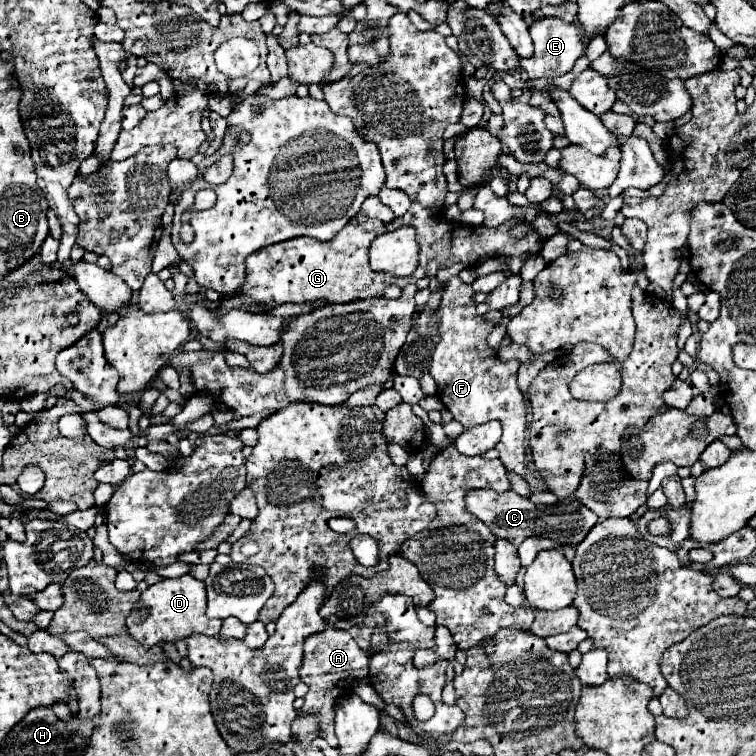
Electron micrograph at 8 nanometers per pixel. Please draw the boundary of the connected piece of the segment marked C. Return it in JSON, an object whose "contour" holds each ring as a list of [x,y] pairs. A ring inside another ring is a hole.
{"contour":[[[470,489],[464,497],[464,503],[466,503],[466,511],[472,513],[474,517],[478,517],[482,523],[486,523],[496,537],[504,537],[516,547],[526,537],[532,537],[532,535],[550,537],[558,545],[566,545],[566,543],[578,545],[586,537],[586,533],[598,523],[596,513],[586,509],[574,497],[566,497],[566,499],[558,501],[556,505],[534,507],[526,497],[516,495],[512,489],[508,489],[504,493],[496,493],[492,489]]]}

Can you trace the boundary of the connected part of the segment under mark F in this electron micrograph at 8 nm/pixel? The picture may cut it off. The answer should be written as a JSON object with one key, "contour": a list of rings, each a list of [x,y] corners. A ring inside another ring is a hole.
{"contour":[[[450,277],[442,289],[442,299],[436,309],[436,317],[440,319],[438,331],[440,341],[436,345],[430,375],[438,383],[438,397],[446,405],[446,409],[454,415],[486,415],[488,419],[502,421],[504,433],[498,441],[496,449],[500,453],[500,461],[510,473],[524,477],[526,473],[526,403],[524,395],[516,385],[516,371],[520,367],[518,361],[502,363],[498,353],[488,347],[486,335],[494,329],[494,323],[486,323],[482,315],[476,313],[476,305],[472,303],[474,291],[470,285],[462,283],[460,277]],[[466,411],[466,413],[462,413]]]}

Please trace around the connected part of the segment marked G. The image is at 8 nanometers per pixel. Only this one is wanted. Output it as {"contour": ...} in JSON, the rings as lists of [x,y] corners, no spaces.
{"contour":[[[368,219],[364,223],[348,221],[340,233],[330,241],[314,241],[312,237],[286,239],[276,245],[268,245],[248,255],[246,259],[246,281],[240,287],[242,293],[250,295],[252,301],[274,307],[284,303],[303,304],[324,301],[326,303],[350,303],[356,299],[380,297],[386,287],[398,285],[406,287],[414,283],[414,277],[396,279],[384,277],[382,273],[372,273],[368,265],[368,245],[370,241],[384,233],[388,223]]]}

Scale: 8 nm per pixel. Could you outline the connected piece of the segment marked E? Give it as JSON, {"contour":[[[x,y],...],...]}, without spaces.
{"contour":[[[542,17],[530,25],[530,37],[534,43],[534,55],[530,59],[522,59],[522,67],[530,79],[548,79],[562,75],[574,67],[574,63],[586,53],[588,39],[584,37],[584,29],[572,21],[564,21],[560,17]]]}

